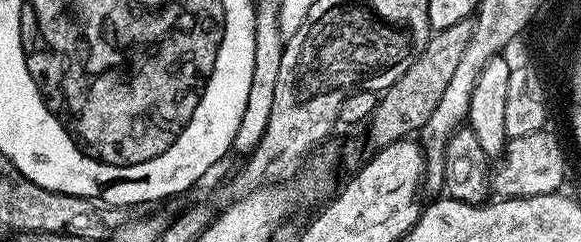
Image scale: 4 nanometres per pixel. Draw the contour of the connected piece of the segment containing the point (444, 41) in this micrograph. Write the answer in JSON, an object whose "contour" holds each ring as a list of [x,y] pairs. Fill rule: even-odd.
{"contour":[[[467,19],[455,22],[455,26],[434,31],[411,66],[407,66],[404,74],[390,88],[380,93],[373,115],[367,121],[370,149],[385,148],[397,140],[420,133],[427,118],[431,118],[435,102],[439,102],[440,95],[447,88],[447,82],[451,82],[451,77],[455,74],[459,58],[463,55],[467,42],[471,42],[472,29],[472,19]]]}

